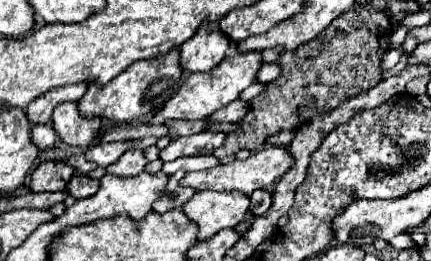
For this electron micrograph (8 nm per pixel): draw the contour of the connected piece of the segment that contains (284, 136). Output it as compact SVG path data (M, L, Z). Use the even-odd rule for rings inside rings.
M282 131L280 133L274 134L270 137L270 144L271 145L278 145L278 146L288 146L293 138L295 137L295 131Z

